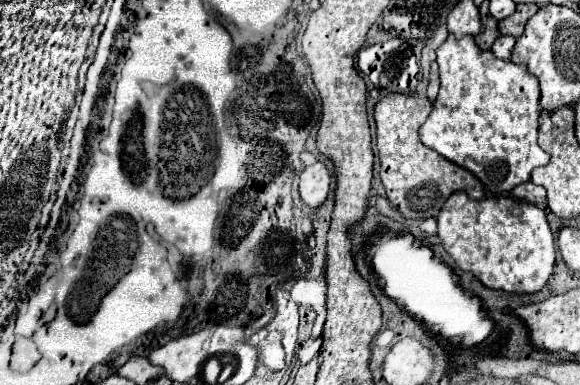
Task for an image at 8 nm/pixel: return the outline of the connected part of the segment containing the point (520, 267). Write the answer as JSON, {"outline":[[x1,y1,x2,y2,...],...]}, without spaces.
{"outline":[[454,192,438,214,438,238,454,262,494,290,530,294,552,276,556,246,544,210,511,196,472,200]]}

